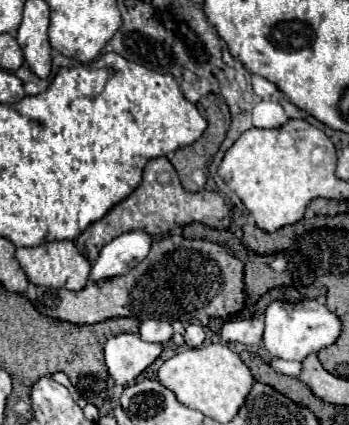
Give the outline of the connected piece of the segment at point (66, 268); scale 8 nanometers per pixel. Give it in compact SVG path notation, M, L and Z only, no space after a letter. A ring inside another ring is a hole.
M72 240L62 242L44 242L32 248L18 248L16 258L26 272L28 280L36 286L52 286L52 288L66 288L66 290L82 290L88 282L92 264L80 250L74 246Z

